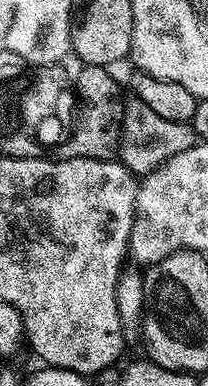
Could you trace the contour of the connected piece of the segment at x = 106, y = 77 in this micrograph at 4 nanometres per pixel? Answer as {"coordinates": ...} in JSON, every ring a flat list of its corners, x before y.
{"coordinates":[[88,64,82,67,79,67,79,72,77,76,76,72,76,88,78,84,78,89,76,90,77,97,81,99,83,96,88,96,88,102,80,102,80,112,82,114,78,118,78,125,75,128,72,128,72,131,57,145,56,152,64,152,64,154,68,154,68,160,70,160,70,154,78,154,78,158,92,158,93,160,113,160,115,157,119,155,121,146,122,146,122,123,124,122,126,116,128,115,128,104,126,108,126,100,122,97,122,88,118,85,118,80,113,76,111,69,109,67,103,66,101,64]]}

